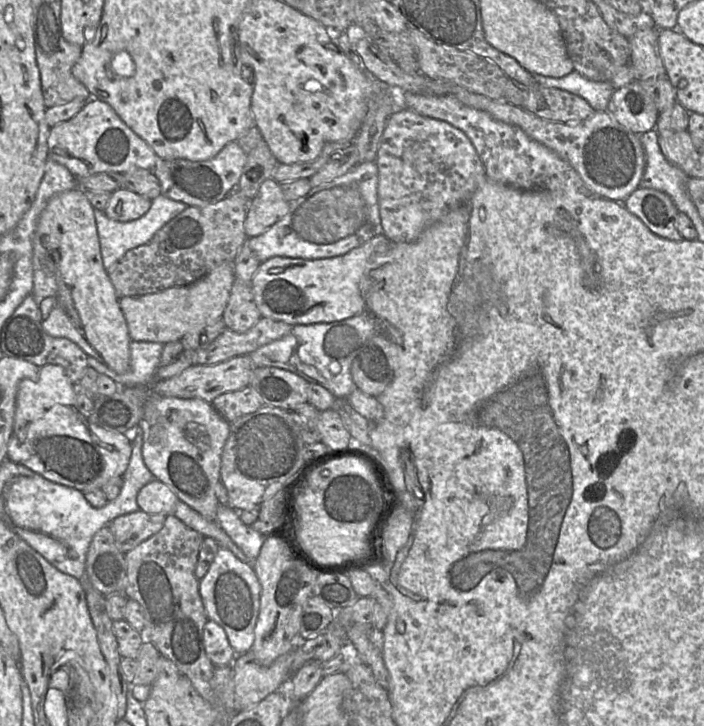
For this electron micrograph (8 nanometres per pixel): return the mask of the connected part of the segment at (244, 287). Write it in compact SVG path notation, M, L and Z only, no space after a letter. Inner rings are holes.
M236 279L222 315L226 329L240 333L245 332L261 318L262 315L255 303L250 284Z

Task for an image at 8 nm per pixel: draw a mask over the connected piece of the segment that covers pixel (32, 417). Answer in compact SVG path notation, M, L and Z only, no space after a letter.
M59 365L40 367L37 378L23 379L18 384L14 423L7 445L6 459L27 467L48 481L81 492L104 486L111 478L122 476L132 454L132 444L125 433L97 426L77 410L74 403L73 383Z

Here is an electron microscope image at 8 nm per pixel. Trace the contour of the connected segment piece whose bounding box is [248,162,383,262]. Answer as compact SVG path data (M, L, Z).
M362 162L343 176L312 187L305 196L290 201L286 215L265 233L248 238L250 249L260 262L272 257L332 258L383 235L378 182L376 163Z

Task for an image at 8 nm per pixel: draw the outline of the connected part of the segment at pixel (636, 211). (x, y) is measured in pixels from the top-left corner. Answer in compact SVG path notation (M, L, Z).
M638 188L623 205L655 235L672 241L683 239L676 228L679 210L668 194L651 188Z

